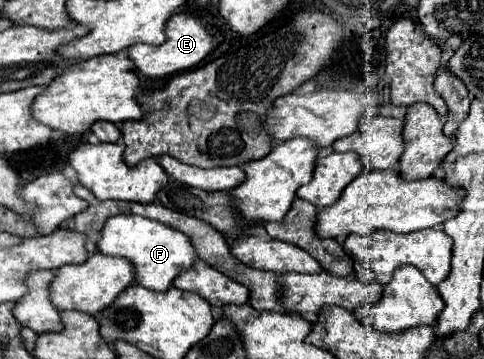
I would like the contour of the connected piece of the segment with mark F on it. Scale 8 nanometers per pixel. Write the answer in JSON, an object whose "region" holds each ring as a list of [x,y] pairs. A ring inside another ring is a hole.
{"region":[[[140,215],[110,217],[110,221],[106,221],[100,231],[100,241],[96,243],[96,247],[104,255],[118,255],[132,261],[134,283],[144,285],[146,289],[152,289],[152,291],[168,289],[174,277],[178,277],[178,273],[192,267],[192,263],[196,261],[196,251],[184,233],[160,221],[146,219]]]}

